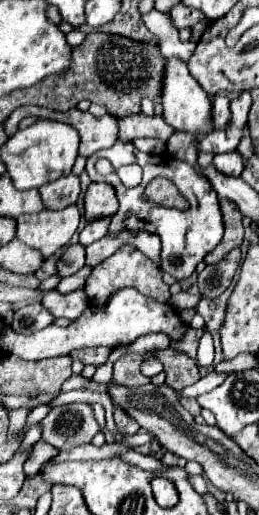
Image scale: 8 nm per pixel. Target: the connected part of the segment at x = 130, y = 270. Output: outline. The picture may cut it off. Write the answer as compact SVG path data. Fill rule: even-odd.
M121 246L113 256L109 256L107 260L103 260L101 264L97 264L91 272L91 276L87 278L85 284L85 292L89 296L91 304L105 304L105 300L109 298L109 294L113 294L117 288L125 288L131 286L135 290L139 290L141 294L145 294L147 298L153 298L157 302L169 302L169 286L161 280L161 274L157 270L157 266L139 250L131 248L131 246Z

